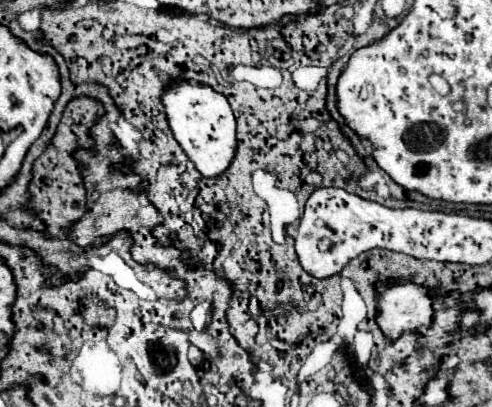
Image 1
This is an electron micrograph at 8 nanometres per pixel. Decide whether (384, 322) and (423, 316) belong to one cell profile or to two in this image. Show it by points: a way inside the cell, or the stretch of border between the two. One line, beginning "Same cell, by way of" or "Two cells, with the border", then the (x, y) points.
Same cell, by way of (403, 318)

